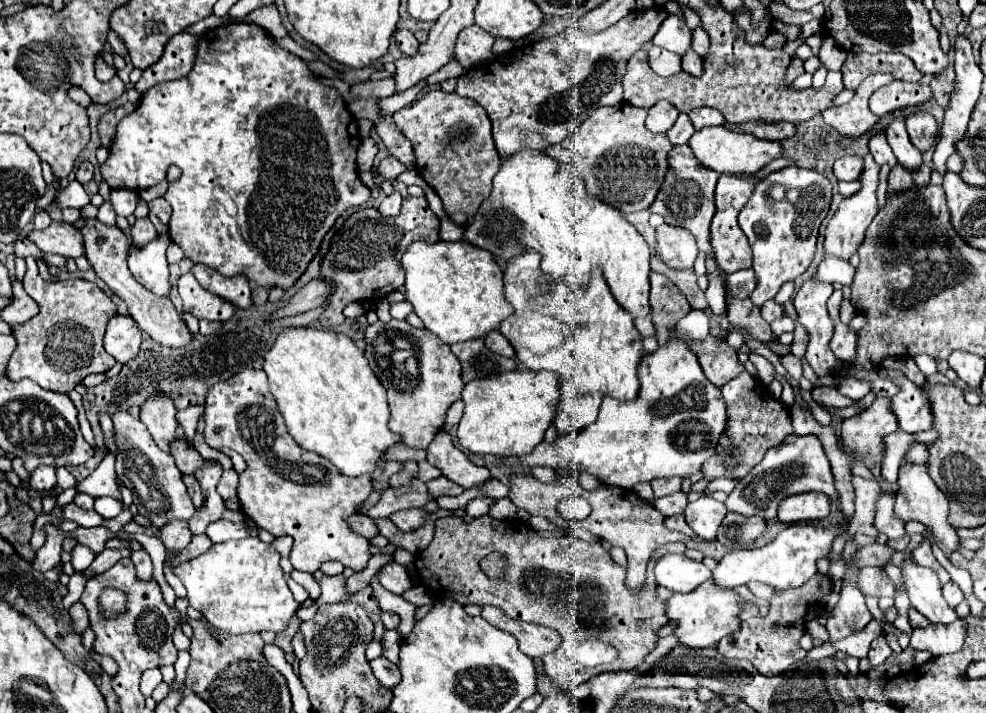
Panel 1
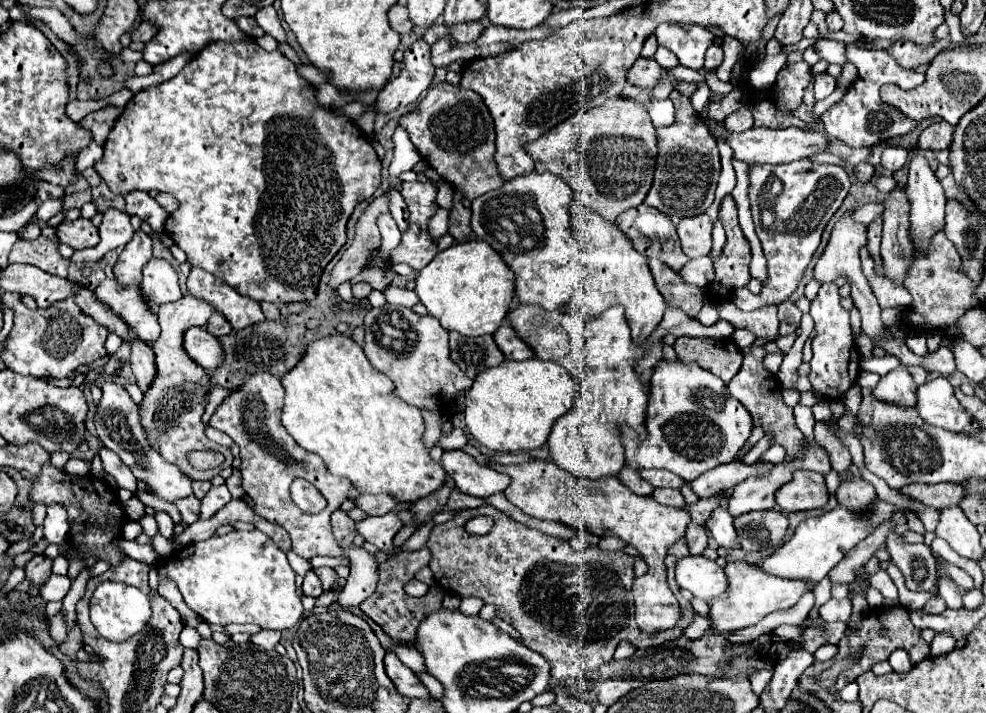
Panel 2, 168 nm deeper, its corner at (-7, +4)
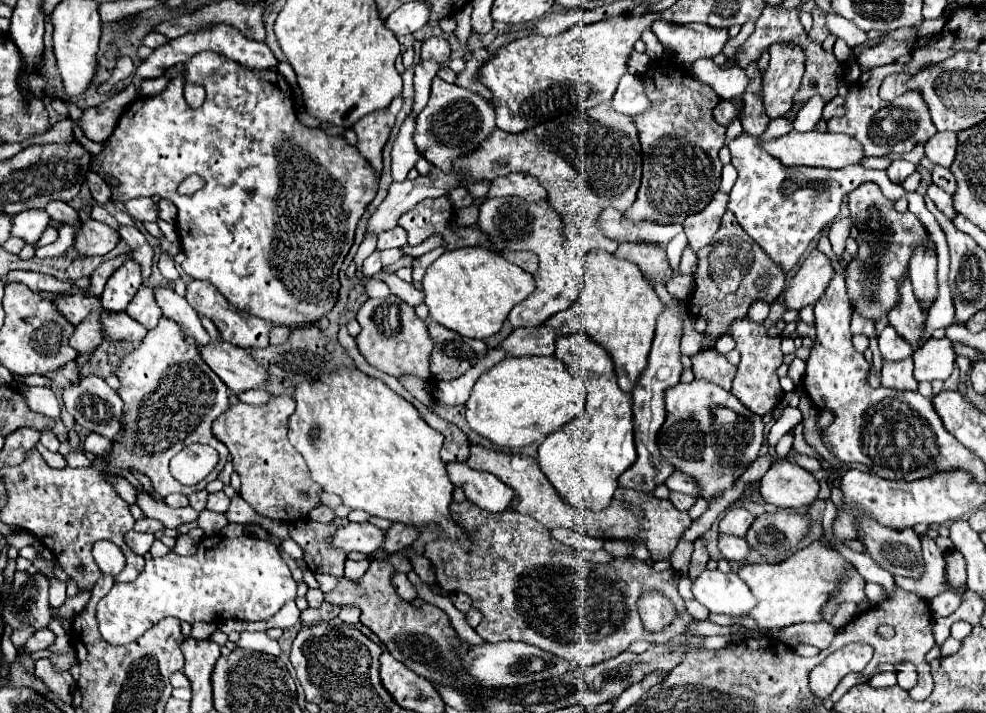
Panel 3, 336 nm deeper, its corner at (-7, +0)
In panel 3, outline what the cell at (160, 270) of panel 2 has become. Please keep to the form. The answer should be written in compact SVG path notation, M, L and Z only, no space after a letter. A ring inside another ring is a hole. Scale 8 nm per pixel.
M155 285L153 291L155 291L155 301L165 317L177 321L181 325L181 329L185 329L185 333L197 341L197 345L209 343L209 335L203 329L197 311L187 303L185 297L177 295L175 289L161 287L161 285Z

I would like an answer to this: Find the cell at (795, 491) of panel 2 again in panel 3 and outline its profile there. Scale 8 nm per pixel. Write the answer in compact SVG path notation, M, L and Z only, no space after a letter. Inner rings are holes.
M779 461L761 479L761 497L779 509L813 505L817 495L819 481L797 463Z

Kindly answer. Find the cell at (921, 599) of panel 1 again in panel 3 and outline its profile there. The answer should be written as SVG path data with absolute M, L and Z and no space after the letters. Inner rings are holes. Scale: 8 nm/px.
M875 521L861 523L861 539L867 553L891 575L919 579L925 571L921 557L921 541L913 529L893 531Z

